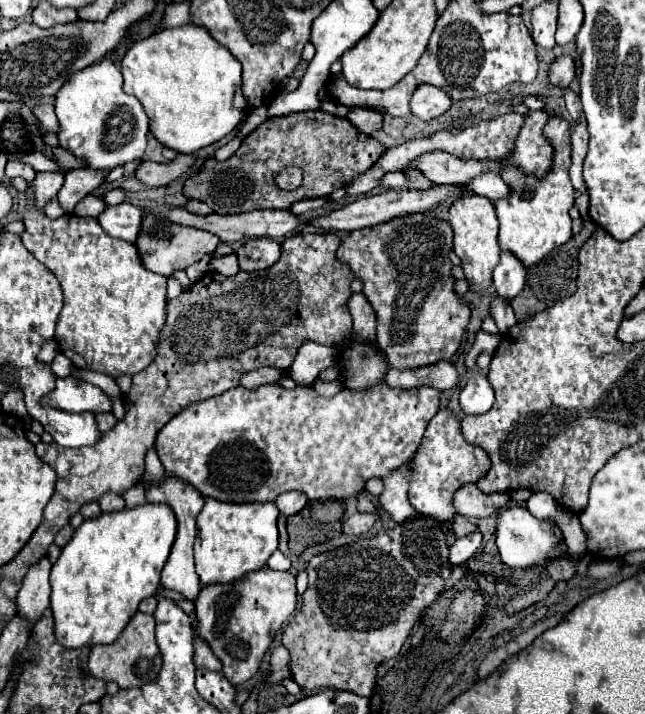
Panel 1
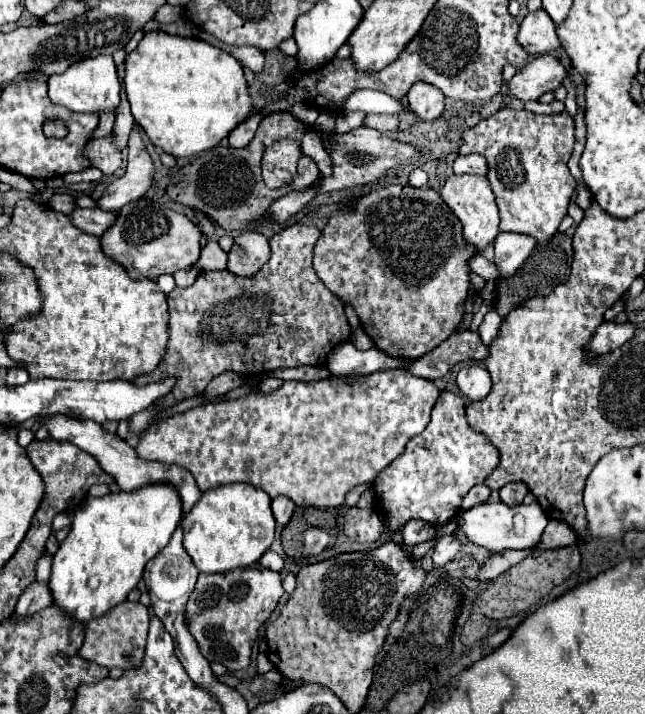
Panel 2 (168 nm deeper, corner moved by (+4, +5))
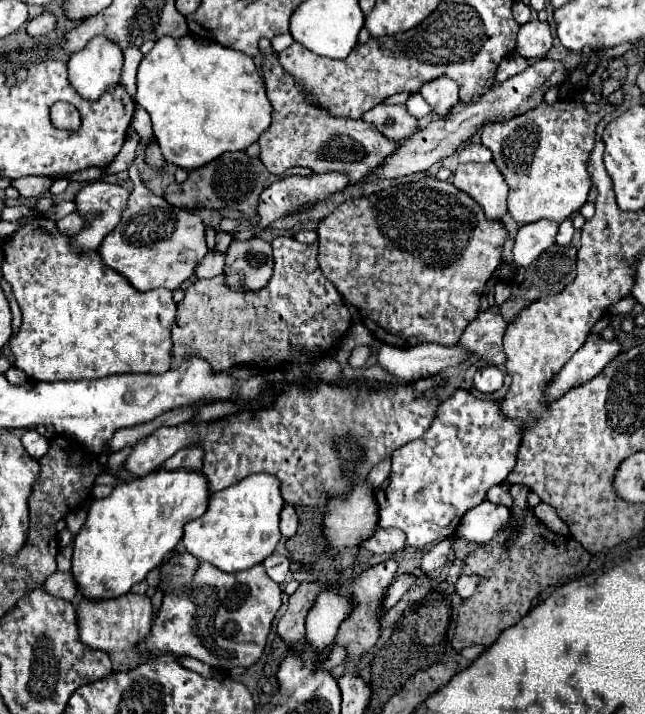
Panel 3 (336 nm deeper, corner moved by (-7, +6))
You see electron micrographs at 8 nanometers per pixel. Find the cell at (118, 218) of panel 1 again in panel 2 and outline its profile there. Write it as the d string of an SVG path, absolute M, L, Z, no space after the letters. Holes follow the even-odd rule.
M76 209L70 217L76 227L80 227L84 233L102 237L114 223L116 223L116 211L104 211L104 209Z

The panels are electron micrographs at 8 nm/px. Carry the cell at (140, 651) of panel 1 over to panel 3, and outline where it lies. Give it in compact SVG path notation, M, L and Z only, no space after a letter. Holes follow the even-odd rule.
M127 592L111 600L81 598L81 602L77 604L77 622L79 622L79 636L87 646L103 652L129 650L135 648L137 642L143 640L143 636L147 636L153 624L153 606L147 596L139 596L133 592Z

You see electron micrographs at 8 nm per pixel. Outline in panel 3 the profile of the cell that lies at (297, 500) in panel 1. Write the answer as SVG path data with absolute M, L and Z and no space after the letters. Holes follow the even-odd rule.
M285 504L285 508L281 510L279 530L281 530L283 538L291 538L297 532L297 514L295 514L295 510L293 510L291 504Z

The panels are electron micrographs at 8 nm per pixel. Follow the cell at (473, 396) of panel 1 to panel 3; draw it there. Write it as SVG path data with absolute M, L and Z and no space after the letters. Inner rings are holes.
M485 366L485 368L477 370L473 384L475 384L475 388L477 388L479 392L489 394L489 392L499 390L499 388L503 386L503 380L505 380L505 378L503 378L503 372L501 372L497 366Z

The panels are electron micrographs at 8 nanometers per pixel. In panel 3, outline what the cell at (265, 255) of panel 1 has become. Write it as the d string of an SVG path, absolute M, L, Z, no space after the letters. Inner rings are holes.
M249 238L245 242L233 240L225 252L225 284L233 290L261 290L273 276L273 248L261 238Z

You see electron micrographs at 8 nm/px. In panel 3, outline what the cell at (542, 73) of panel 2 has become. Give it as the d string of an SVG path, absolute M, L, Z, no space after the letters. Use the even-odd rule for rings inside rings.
M537 60L535 64L531 64L527 70L519 72L517 76L491 86L483 96L479 96L477 102L459 102L451 108L451 112L443 118L435 118L433 122L429 122L425 128L421 128L419 132L415 132L413 136L409 136L407 140L403 140L395 150L387 156L387 160L383 160L381 170L383 172L373 172L373 176L377 178L403 178L415 172L423 172L427 168L431 168L435 162L441 162L443 158L451 156L457 152L457 148L461 144L465 144L479 126L485 124L493 124L493 122L503 122L503 120L511 120L513 116L521 116L523 112L539 106L539 102L543 100L543 94L555 86L557 82L561 82L565 76L565 68L561 62L555 60Z

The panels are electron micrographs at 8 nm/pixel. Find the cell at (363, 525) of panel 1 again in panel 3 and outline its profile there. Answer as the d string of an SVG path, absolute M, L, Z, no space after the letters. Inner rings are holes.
M379 528L375 530L373 538L367 540L363 544L363 548L367 548L373 554L393 554L393 552L401 552L405 550L405 534L397 528Z

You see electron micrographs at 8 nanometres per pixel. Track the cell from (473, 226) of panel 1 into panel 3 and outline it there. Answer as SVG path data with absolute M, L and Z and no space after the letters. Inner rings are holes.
M495 162L459 164L451 182L459 190L471 194L471 198L481 202L487 218L501 220L507 212L509 186Z

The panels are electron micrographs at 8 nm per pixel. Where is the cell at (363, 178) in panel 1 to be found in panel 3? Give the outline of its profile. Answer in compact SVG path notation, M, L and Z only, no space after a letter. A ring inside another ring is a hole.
M265 54L261 68L267 98L273 106L273 122L257 142L261 146L259 158L271 174L283 174L293 166L305 166L315 174L331 170L347 172L351 180L357 182L373 172L397 148L397 144L387 142L387 138L383 138L383 134L379 134L379 130L375 130L369 122L359 118L335 118L319 102L307 98L309 92L303 90L295 78L281 68L277 54Z

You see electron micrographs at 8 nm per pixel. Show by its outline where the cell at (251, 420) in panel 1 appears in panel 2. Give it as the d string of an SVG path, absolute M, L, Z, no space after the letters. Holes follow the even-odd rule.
M400 369L398 371L378 371L378 373L370 373L370 375L362 375L362 377L334 377L332 375L328 379L312 381L312 383L284 381L284 385L280 389L272 391L272 393L252 391L246 397L240 397L240 399L234 399L234 401L206 403L206 405L200 405L200 407L192 407L192 409L188 409L184 413L160 419L160 421L152 423L142 433L140 443L136 447L136 453L142 459L148 459L148 461L160 461L160 463L166 463L166 465L178 465L178 467L188 469L194 475L200 491L206 491L206 489L218 487L218 485L228 485L228 483L250 483L252 487L258 487L262 491L266 491L270 497L286 495L300 507L318 507L318 509L338 507L338 505L344 503L344 497L352 487L364 485L364 483L374 483L374 479L380 475L380 471L384 467L388 467L388 463L392 463L396 457L400 457L404 453L406 443L414 435L418 435L418 433L422 433L426 429L426 425L430 421L430 411L432 411L438 395L440 395L440 391L432 381L422 379L422 377L414 377L408 371L400 371Z

